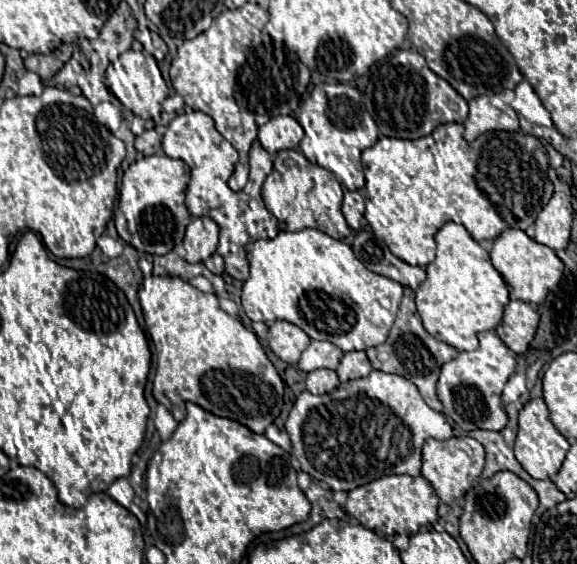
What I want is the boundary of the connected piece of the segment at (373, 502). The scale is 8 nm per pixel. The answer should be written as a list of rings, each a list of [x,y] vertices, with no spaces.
[[[389,475],[349,491],[343,509],[365,529],[389,537],[389,535],[415,535],[423,527],[433,527],[439,519],[437,505],[439,499],[433,487],[429,487],[427,479],[409,475]]]

